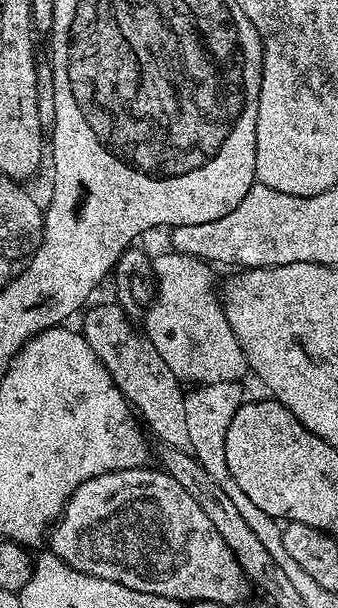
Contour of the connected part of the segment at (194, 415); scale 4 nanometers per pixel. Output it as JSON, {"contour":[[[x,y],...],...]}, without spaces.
{"contour":[[[212,383],[210,385],[199,385],[197,388],[185,395],[185,423],[188,424],[189,439],[192,440],[192,454],[194,459],[200,464],[200,468],[204,468],[220,484],[221,488],[227,492],[229,499],[236,504],[237,511],[248,518],[260,518],[260,508],[256,508],[256,504],[252,504],[252,500],[248,500],[248,496],[244,496],[244,492],[240,492],[240,484],[236,484],[236,480],[232,480],[232,472],[228,472],[228,456],[226,455],[226,441],[228,440],[228,424],[232,424],[232,416],[236,416],[236,412],[242,406],[244,395],[238,389],[235,383]]]}

